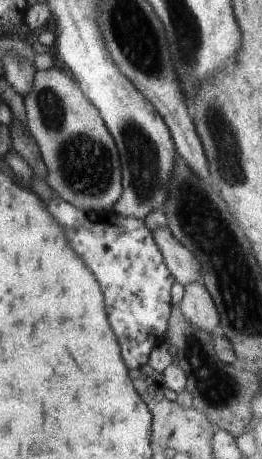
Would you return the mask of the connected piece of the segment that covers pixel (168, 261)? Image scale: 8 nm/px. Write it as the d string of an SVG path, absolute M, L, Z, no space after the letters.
M155 228L152 232L153 240L159 248L169 272L175 281L183 286L191 282L201 281L201 266L195 256L187 250L167 228Z

